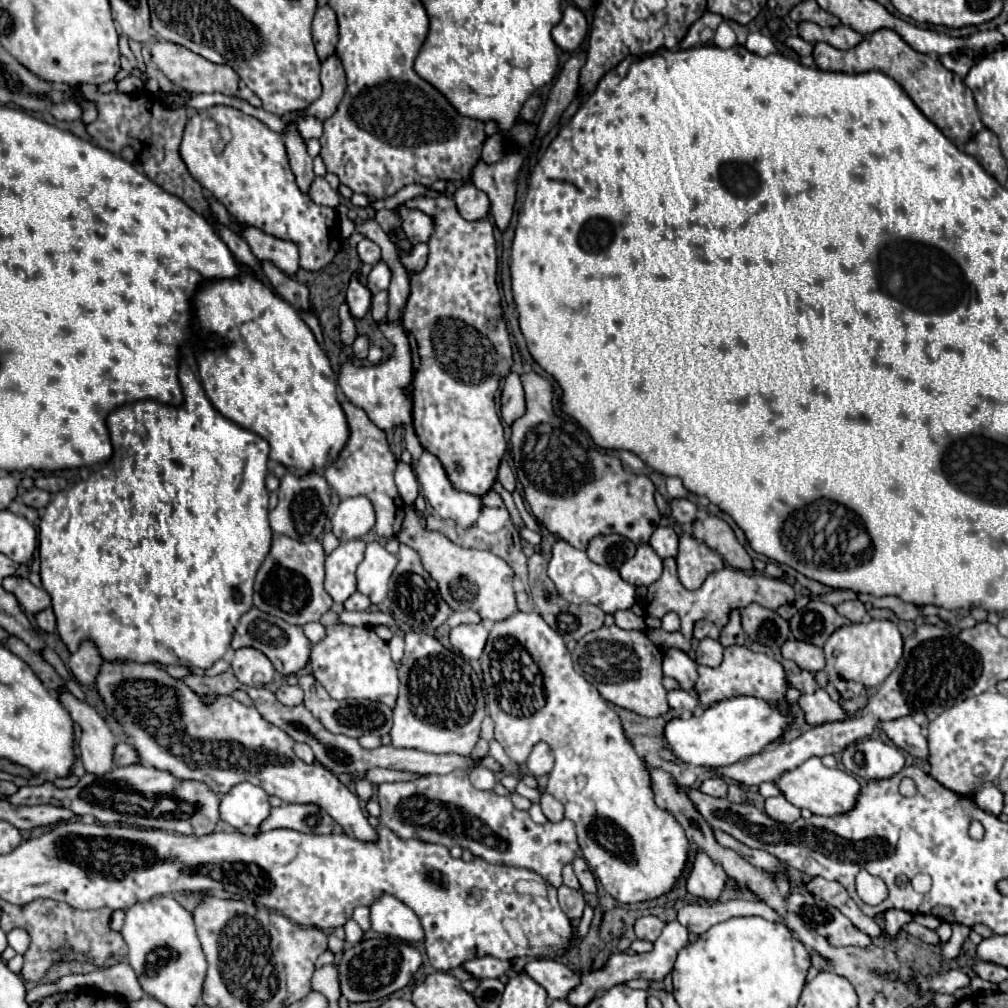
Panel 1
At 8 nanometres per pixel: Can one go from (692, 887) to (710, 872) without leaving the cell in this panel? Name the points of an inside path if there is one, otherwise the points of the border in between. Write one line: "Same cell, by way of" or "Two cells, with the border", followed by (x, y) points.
Same cell, by way of (701, 876)

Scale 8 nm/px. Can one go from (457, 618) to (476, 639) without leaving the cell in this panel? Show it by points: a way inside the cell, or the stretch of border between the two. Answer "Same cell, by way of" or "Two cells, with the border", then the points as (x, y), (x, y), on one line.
Two cells, with the border (448, 630), (452, 630), (454, 627), (458, 627), (458, 625), (478, 624), (482, 621)

